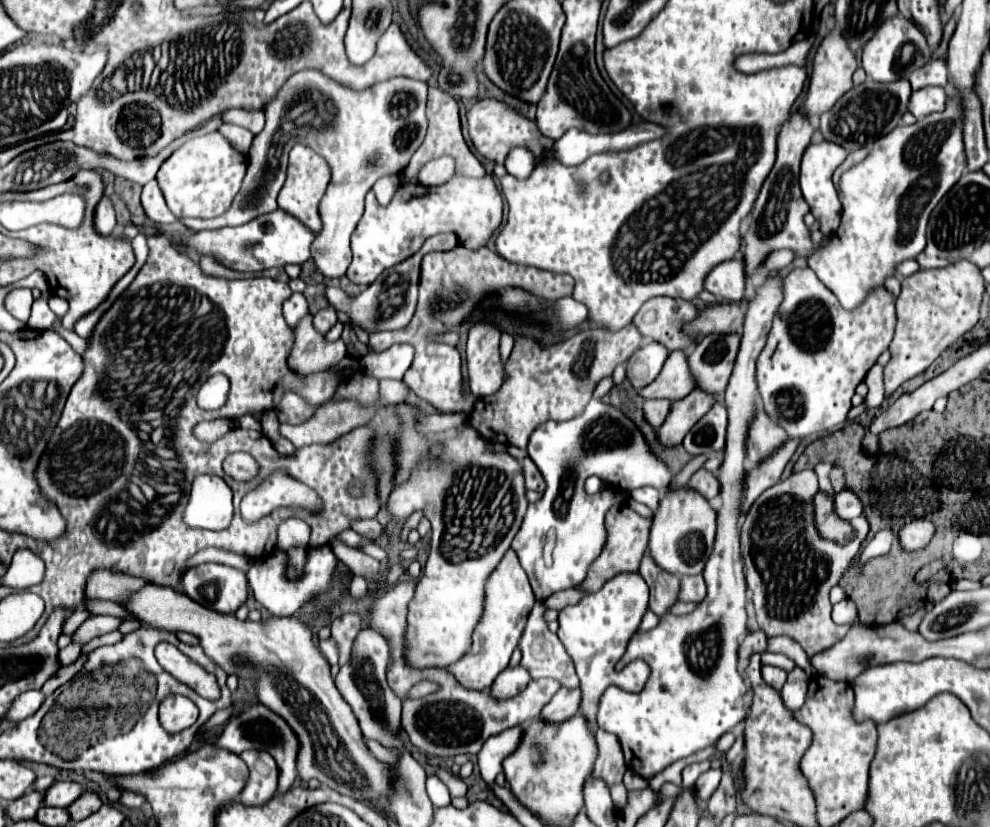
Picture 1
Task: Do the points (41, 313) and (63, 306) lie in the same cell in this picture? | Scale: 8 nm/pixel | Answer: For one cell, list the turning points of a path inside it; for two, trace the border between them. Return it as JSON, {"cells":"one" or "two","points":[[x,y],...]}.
{"cells":"two","points":[[51,293],[49,298],[49,306],[52,308],[52,311],[57,315],[57,318]]}

